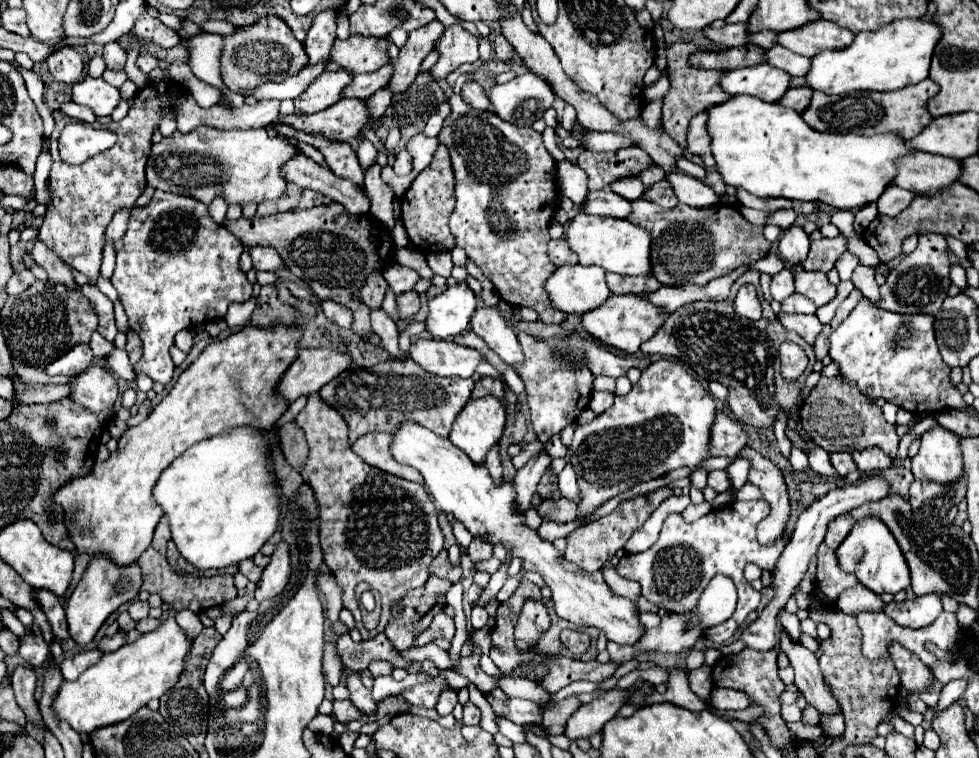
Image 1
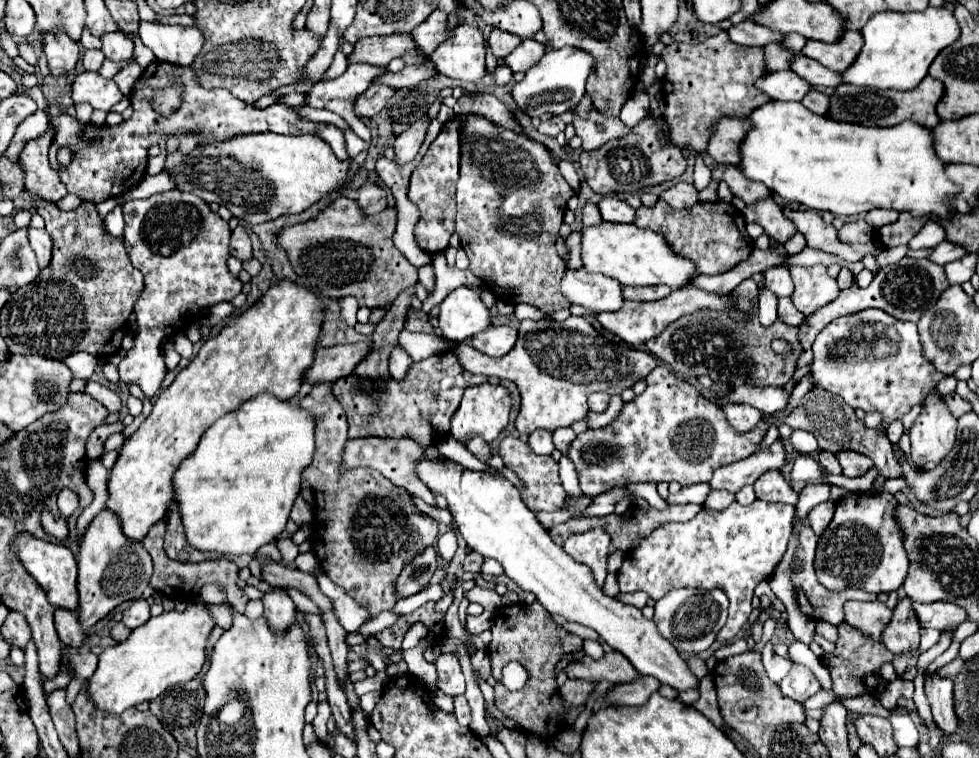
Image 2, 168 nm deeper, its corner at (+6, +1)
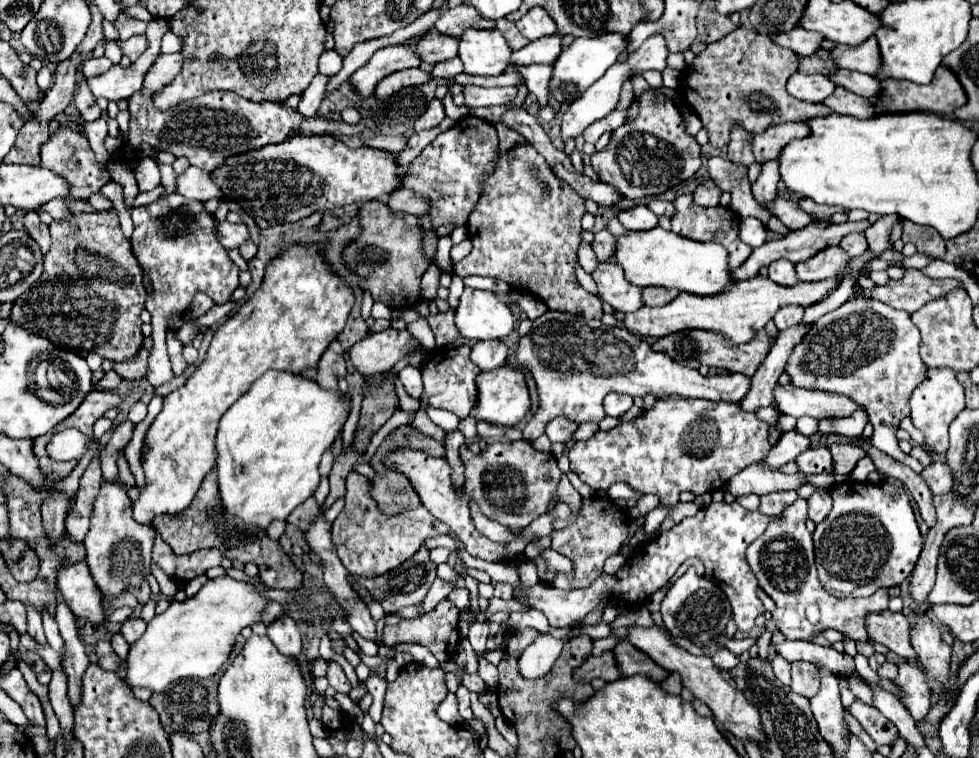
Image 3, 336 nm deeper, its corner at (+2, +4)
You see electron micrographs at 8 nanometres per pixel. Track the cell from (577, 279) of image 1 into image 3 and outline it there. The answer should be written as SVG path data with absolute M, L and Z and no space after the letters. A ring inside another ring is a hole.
M600 264L592 278L598 284L600 296L610 302L616 312L636 312L644 306L642 288L630 284L618 264Z

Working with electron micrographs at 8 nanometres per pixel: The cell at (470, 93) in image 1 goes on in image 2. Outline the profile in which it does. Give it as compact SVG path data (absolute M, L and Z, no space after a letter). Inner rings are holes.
M478 91L478 93L466 93L466 95L462 95L458 101L456 101L456 105L454 105L454 113L456 115L466 115L466 113L478 113L478 115L484 115L486 119L490 119L492 123L496 123L496 125L500 125L500 127L506 127L506 129L512 129L512 131L516 131L516 133L522 133L522 135L526 135L524 131L522 131L522 127L514 121L514 117L510 115L510 111L494 97L494 95L490 95L490 93L482 93L482 91Z

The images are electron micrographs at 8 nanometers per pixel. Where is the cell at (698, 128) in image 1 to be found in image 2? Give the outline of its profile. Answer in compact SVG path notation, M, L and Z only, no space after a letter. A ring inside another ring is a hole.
M724 117L718 119L712 125L712 135L708 137L708 147L706 153L716 161L716 163L724 163L724 165L734 165L738 163L738 147L740 141L744 139L746 131L748 131L748 123L744 123L744 119L732 119L732 117Z

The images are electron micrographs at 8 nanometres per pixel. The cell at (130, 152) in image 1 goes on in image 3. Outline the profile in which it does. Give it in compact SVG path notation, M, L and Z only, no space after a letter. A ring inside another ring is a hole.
M162 54L156 58L156 62L152 64L152 68L148 70L146 74L146 80L144 80L144 86L142 90L138 90L136 94L132 94L128 98L128 112L130 112L130 132L128 132L128 146L126 146L126 152L128 154L136 154L138 146L142 142L148 142L150 146L156 146L156 150L172 150L172 154L176 158L184 156L188 158L188 162L204 172L214 172L220 164L224 164L224 160L228 156L236 156L240 152L250 152L250 150L256 150L256 148L262 148L266 144L274 144L274 142L282 142L290 136L292 128L300 128L300 134L306 134L306 128L310 130L310 134L336 134L336 136L354 136L358 134L358 128L366 128L364 122L358 122L354 126L350 124L344 124L344 122L330 122L330 120L322 120L318 116L314 118L302 118L296 110L288 110L288 108L282 108L282 104L272 104L272 102L252 102L252 100L244 100L242 96L234 94L234 92L208 92L200 98L194 98L194 100L188 100L184 104L178 104L176 108L170 108L166 112L162 110L156 110L154 104L152 104L152 96L156 92L156 74L158 74L158 80L162 84L158 86L166 86L164 82L170 82L172 80L172 74L174 74L174 68L176 64L182 64L182 54L168 54L164 56L164 64L162 64Z

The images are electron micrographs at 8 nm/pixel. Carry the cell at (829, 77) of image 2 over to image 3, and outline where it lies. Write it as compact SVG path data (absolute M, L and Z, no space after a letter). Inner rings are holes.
M838 70L834 76L830 76L830 80L838 86L848 88L850 92L864 96L864 98L876 98L880 96L880 80L868 76L868 74L860 74L860 72L850 72L850 70Z

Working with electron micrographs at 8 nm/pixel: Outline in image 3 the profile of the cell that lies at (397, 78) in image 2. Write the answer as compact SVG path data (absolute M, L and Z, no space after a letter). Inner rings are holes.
M452 58L452 60L448 60L448 62L440 62L440 64L436 64L434 70L432 70L432 74L434 74L436 78L450 80L450 78L454 78L456 74L460 74L462 70L464 70L464 66L460 64L460 58Z

